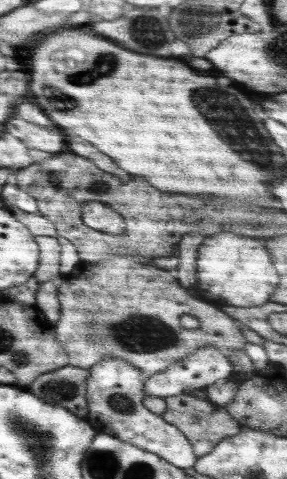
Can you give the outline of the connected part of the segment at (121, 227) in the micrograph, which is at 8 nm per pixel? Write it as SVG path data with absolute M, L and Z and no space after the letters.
M85 202L82 205L82 222L87 227L111 235L122 235L126 231L123 216L101 202Z

